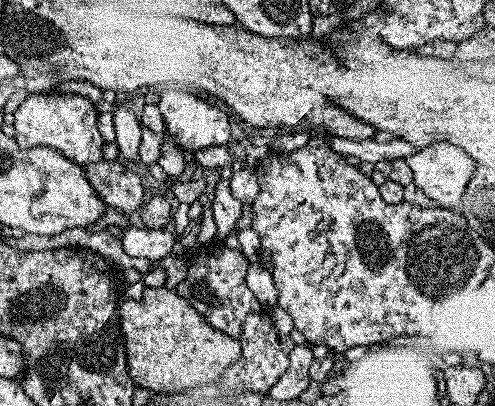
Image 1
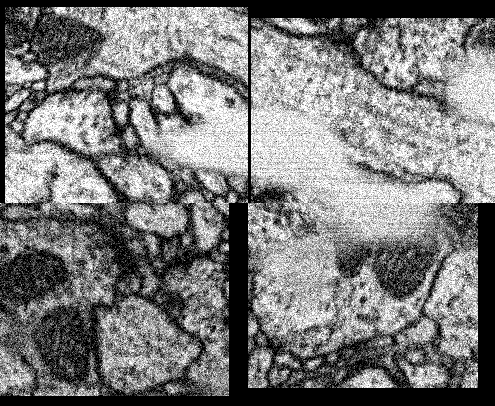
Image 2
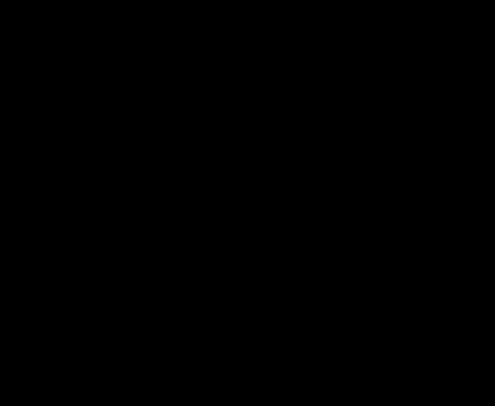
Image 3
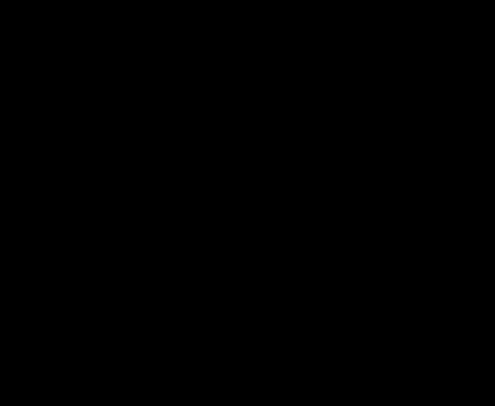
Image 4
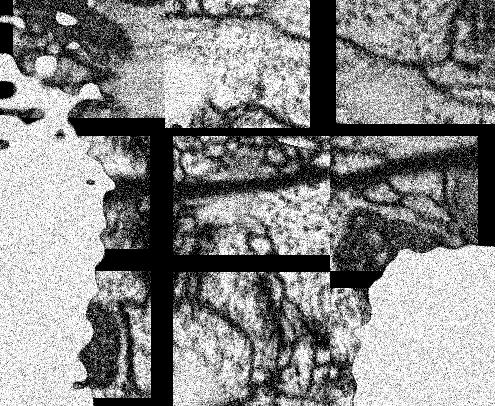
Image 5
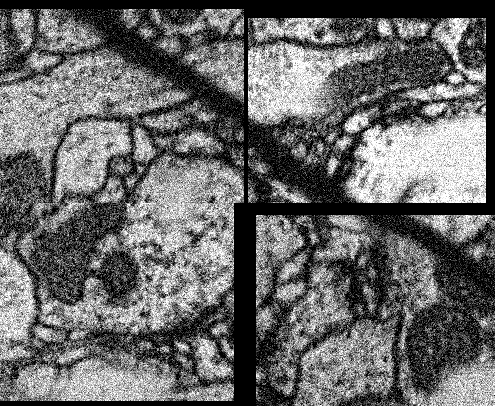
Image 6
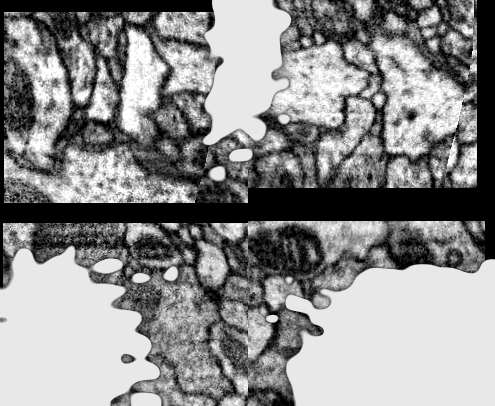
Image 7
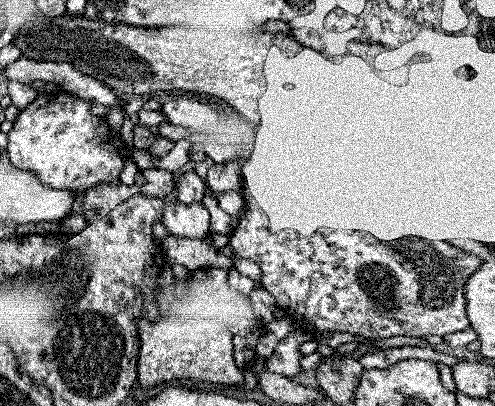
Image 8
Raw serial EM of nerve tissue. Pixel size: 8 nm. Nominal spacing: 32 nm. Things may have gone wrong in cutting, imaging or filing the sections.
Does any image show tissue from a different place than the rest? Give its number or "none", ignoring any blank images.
7

